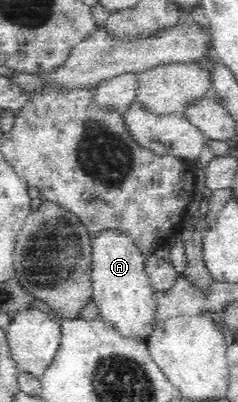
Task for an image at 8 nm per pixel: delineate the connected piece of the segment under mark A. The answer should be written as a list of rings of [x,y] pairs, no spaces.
[[[104,227],[93,235],[89,253],[92,298],[99,308],[100,316],[106,322],[114,324],[121,334],[146,341],[154,327],[154,323],[151,323],[152,288],[145,272],[146,256],[138,248],[136,240],[120,227]]]

